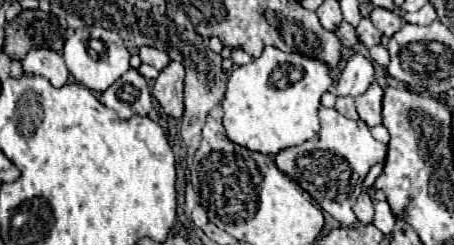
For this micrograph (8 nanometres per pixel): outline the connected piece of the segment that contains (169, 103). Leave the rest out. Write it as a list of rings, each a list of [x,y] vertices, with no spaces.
[[[170,61],[158,75],[152,87],[152,95],[162,105],[168,117],[180,119],[184,113],[184,65]]]

